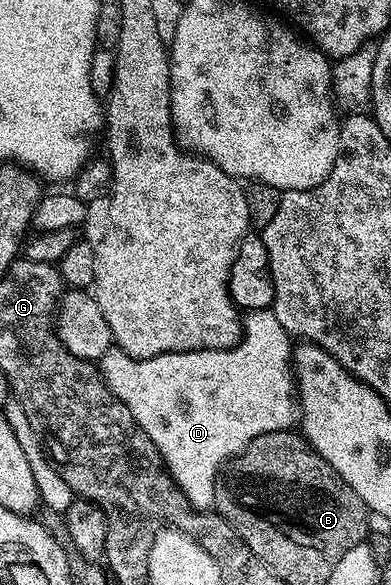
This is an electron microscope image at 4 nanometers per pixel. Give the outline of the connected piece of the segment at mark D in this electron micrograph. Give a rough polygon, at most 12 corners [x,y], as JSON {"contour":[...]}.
{"contour":[[273,309],[227,350],[100,360],[173,485],[214,506],[223,466],[294,430]]}

